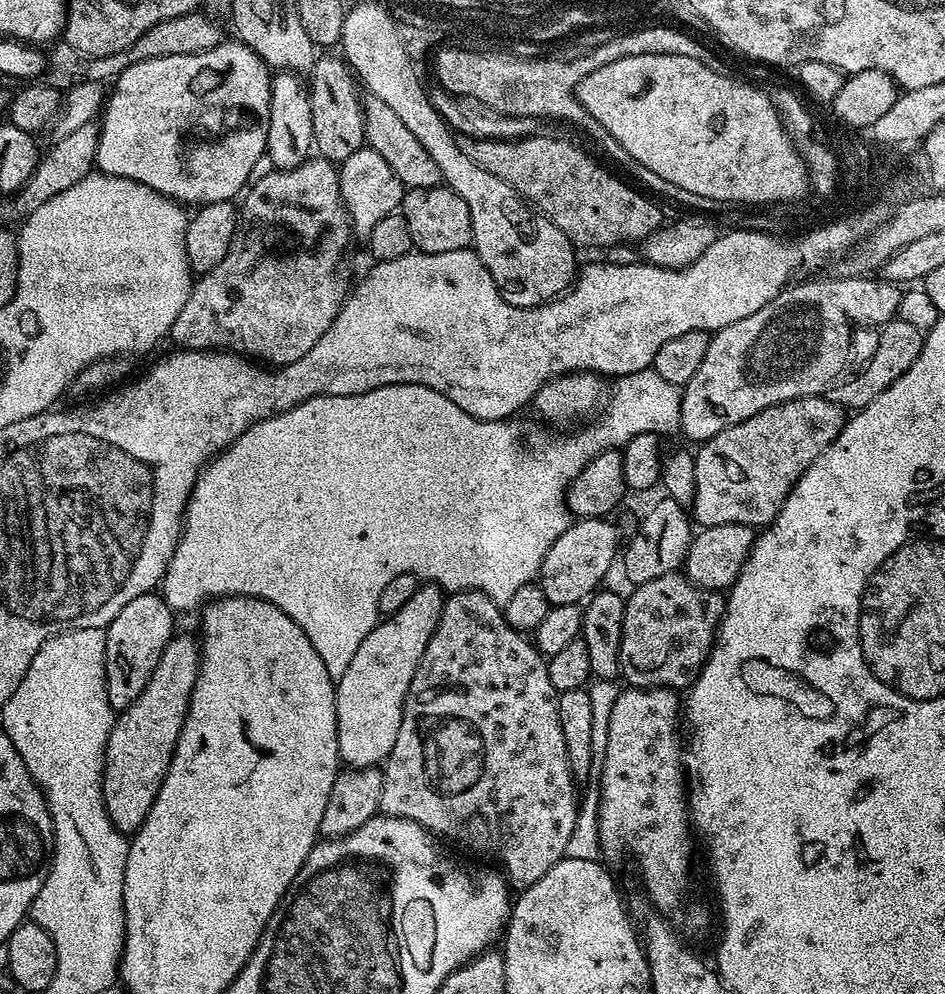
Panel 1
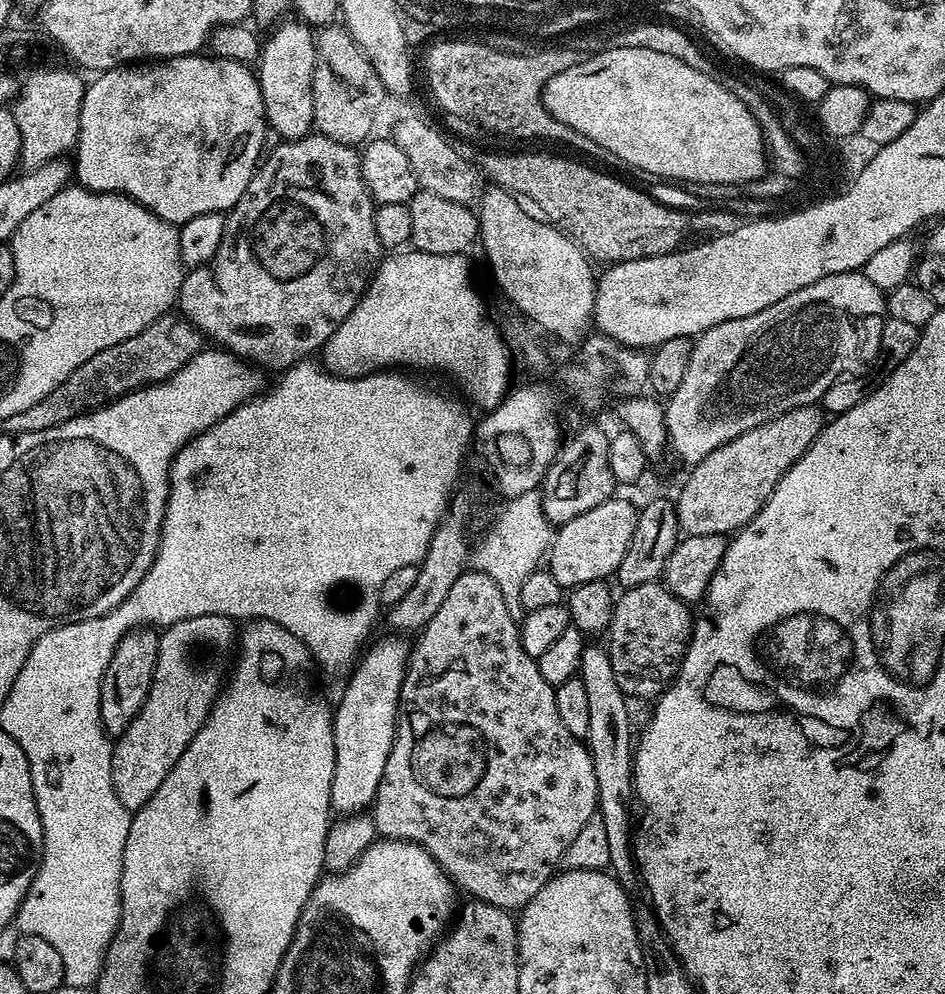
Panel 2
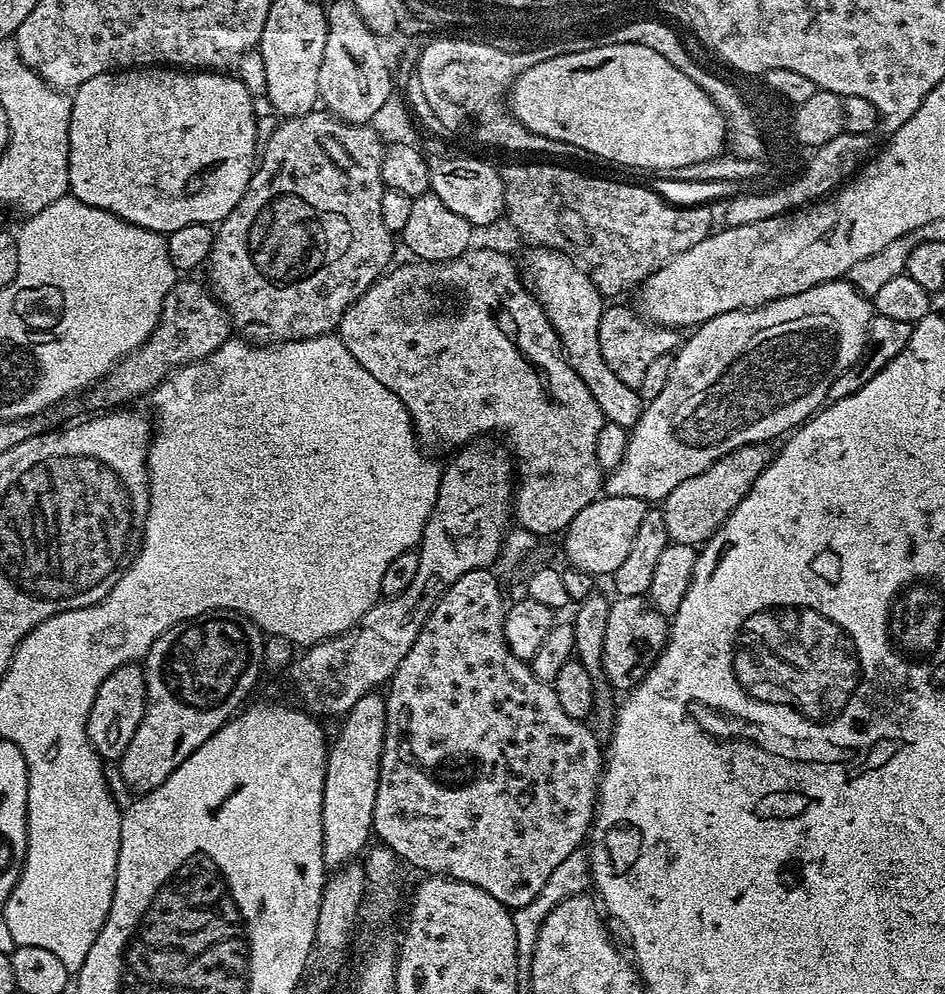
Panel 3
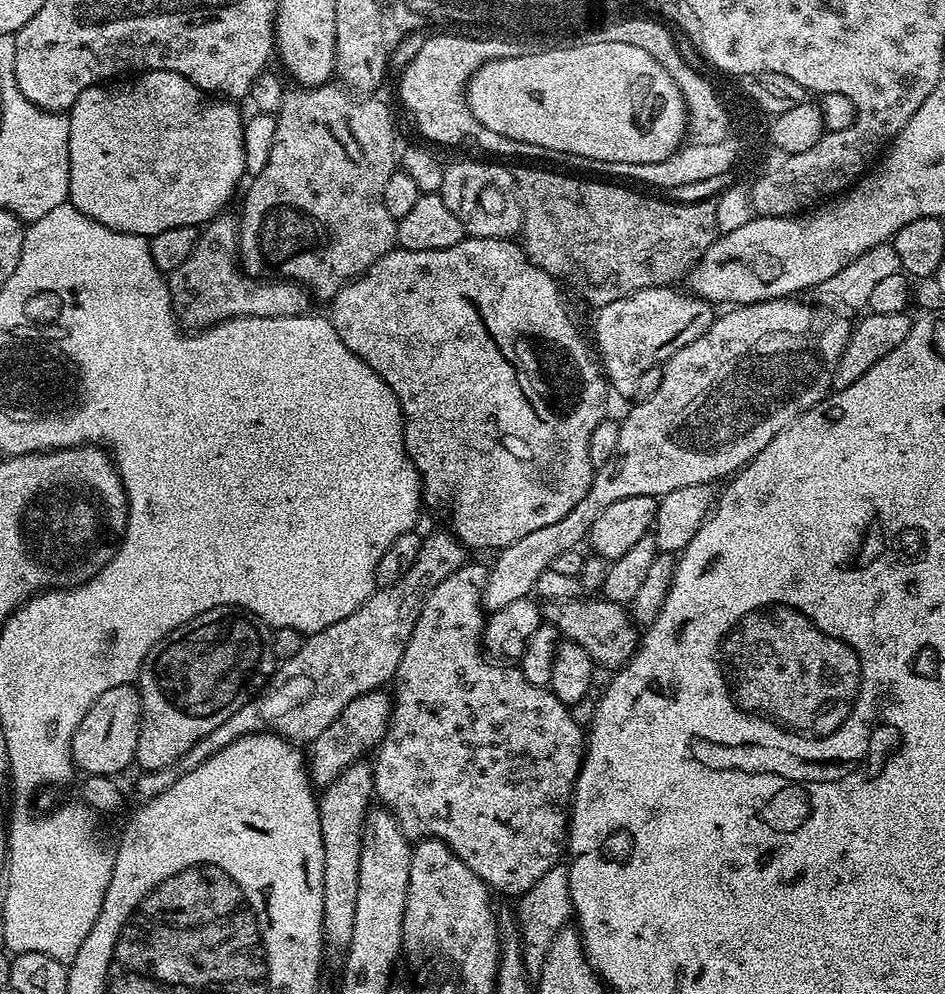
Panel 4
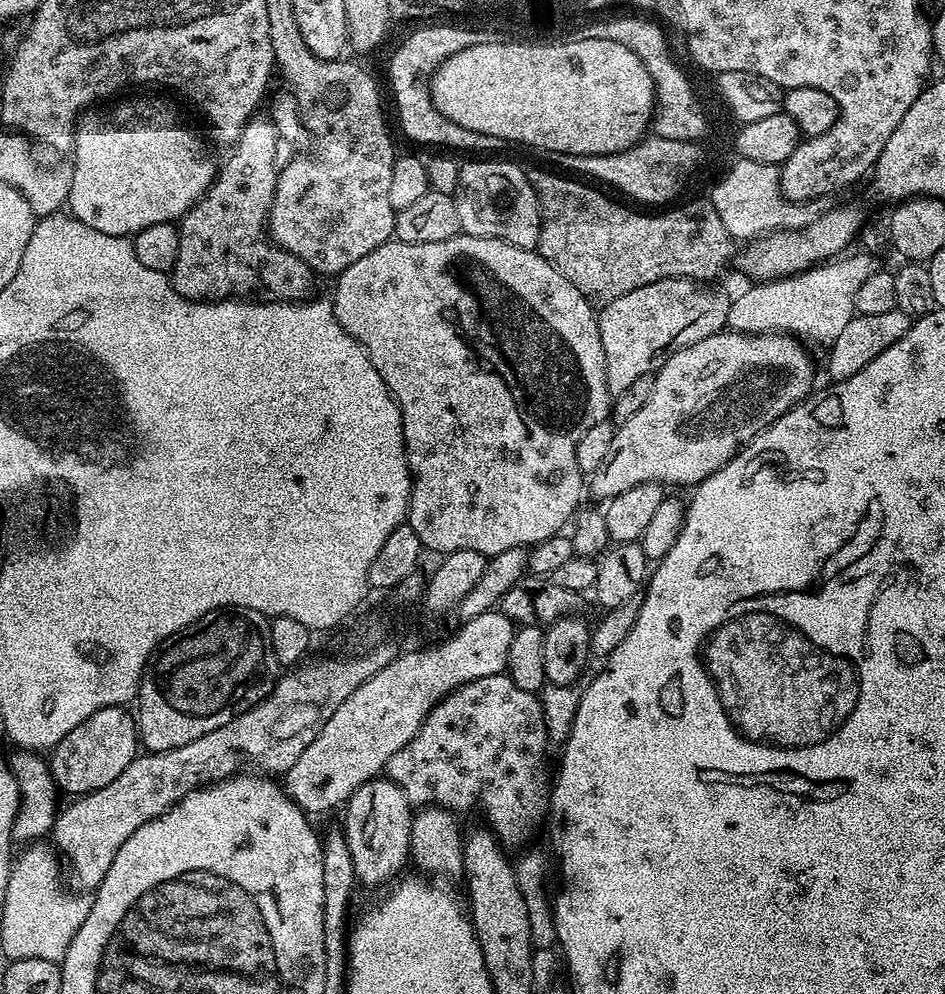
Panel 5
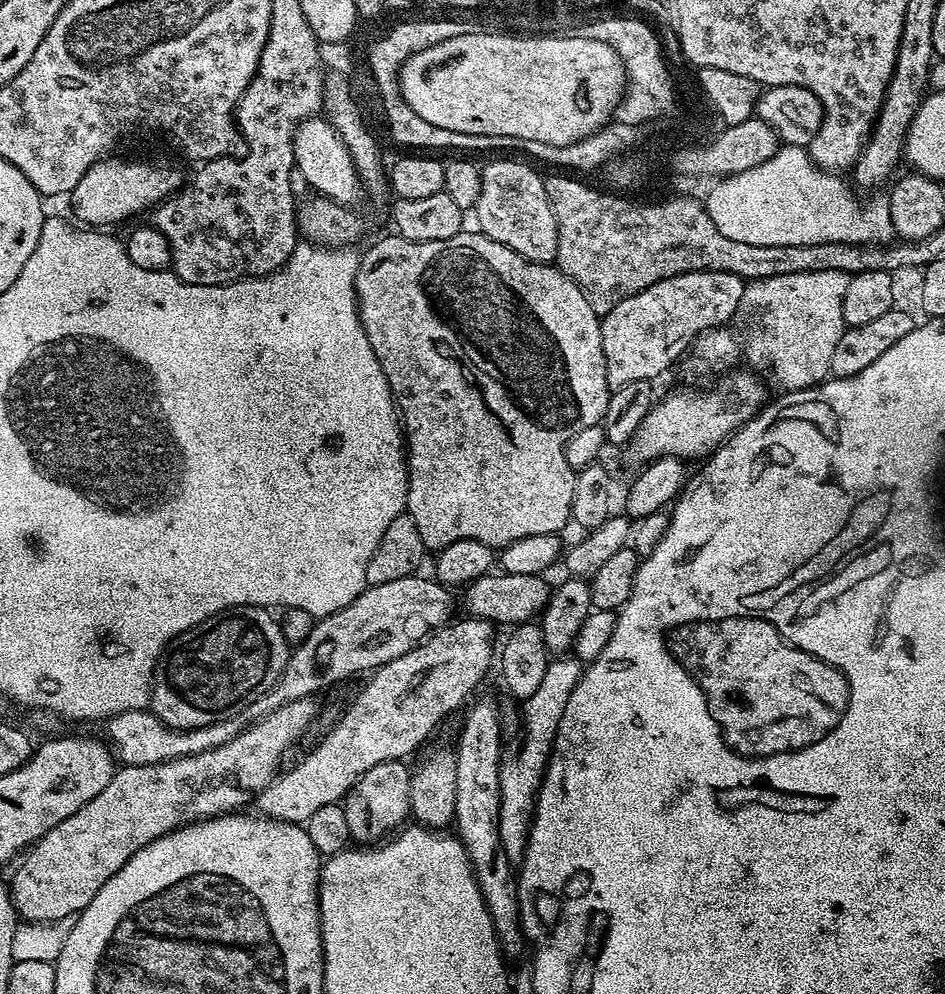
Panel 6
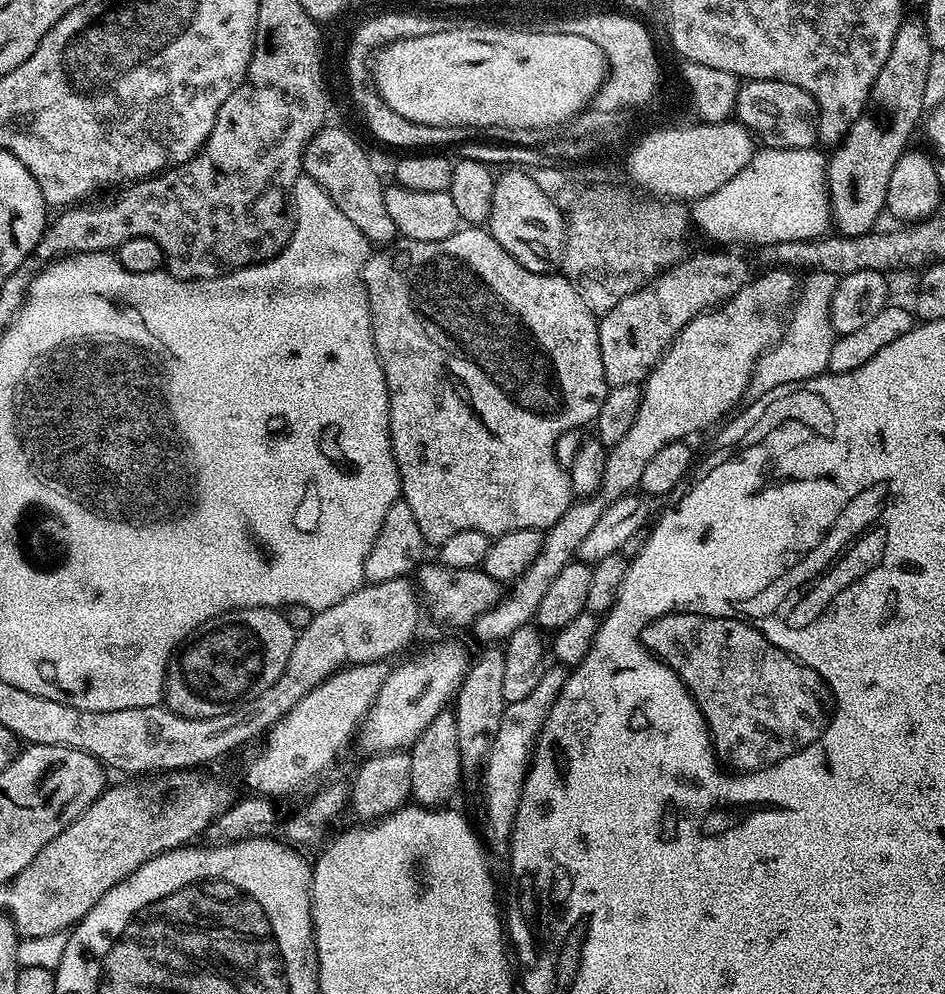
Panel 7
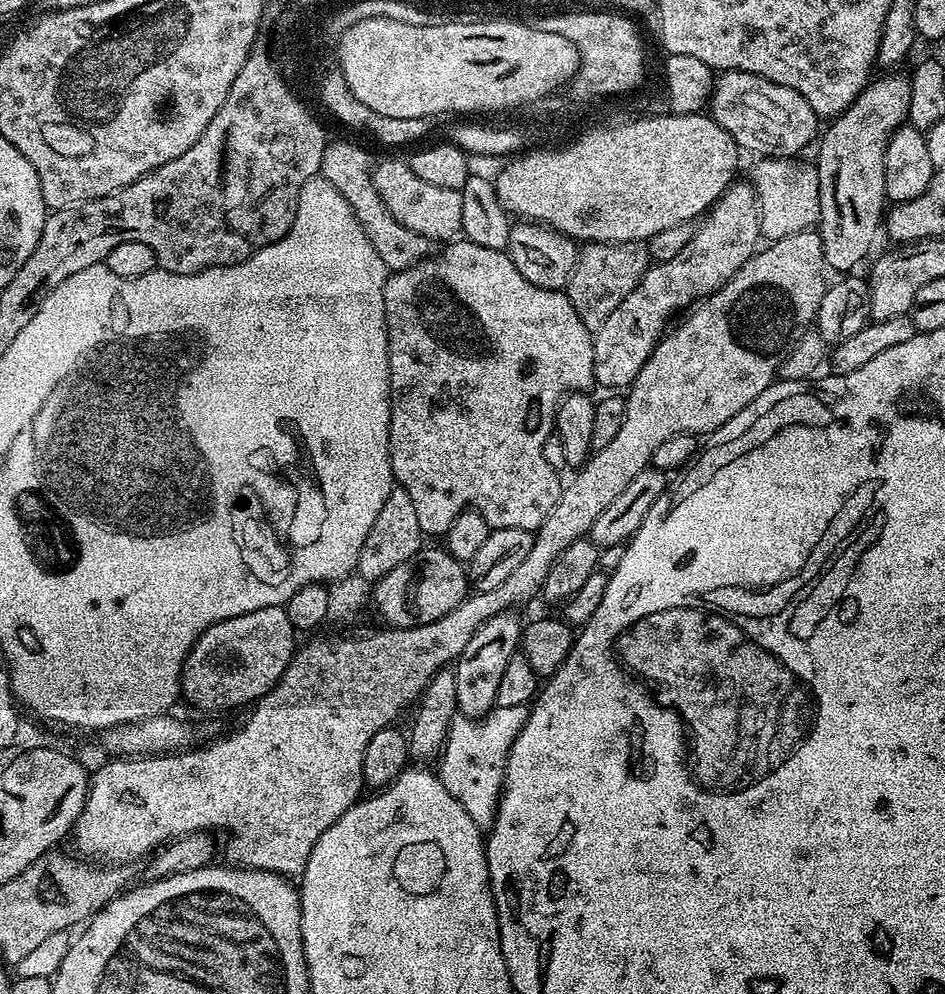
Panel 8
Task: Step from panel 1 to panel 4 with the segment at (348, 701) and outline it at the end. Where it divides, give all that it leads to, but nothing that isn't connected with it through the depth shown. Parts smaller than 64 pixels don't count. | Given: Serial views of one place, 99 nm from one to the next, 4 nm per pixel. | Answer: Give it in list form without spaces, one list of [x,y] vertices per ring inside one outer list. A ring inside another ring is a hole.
[[[368,762],[350,765],[318,796],[324,851],[322,866],[324,943],[329,949],[347,950],[354,934],[354,906],[358,906],[358,858],[362,850],[364,819],[373,800],[372,764]]]

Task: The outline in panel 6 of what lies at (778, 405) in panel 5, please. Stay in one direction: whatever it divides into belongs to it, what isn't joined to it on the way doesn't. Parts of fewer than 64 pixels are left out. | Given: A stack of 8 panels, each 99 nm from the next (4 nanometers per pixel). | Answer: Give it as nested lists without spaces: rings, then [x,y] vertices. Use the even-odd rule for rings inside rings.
[[[736,371],[721,375],[717,379],[720,381],[705,392],[680,388],[661,400],[659,397],[646,418],[642,418],[642,424],[631,440],[633,458],[639,462],[651,462],[662,456],[677,456],[679,460],[691,462],[711,456],[732,433],[760,413],[770,396],[755,371]]]

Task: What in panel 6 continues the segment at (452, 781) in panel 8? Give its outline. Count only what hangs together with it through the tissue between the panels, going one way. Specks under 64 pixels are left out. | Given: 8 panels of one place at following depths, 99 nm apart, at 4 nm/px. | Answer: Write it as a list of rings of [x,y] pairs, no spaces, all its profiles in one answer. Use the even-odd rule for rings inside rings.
[[[572,654],[549,659],[546,675],[542,677],[538,690],[522,701],[524,717],[520,720],[520,745],[513,756],[505,755],[500,765],[498,834],[502,834],[502,850],[506,850],[506,858],[510,858],[513,866],[519,866],[524,861],[528,832],[532,829],[532,813],[536,809],[536,797],[544,781],[558,722],[562,722],[562,710],[566,710],[566,702],[570,702],[570,694],[574,694],[574,686],[578,686],[584,669],[585,665]]]

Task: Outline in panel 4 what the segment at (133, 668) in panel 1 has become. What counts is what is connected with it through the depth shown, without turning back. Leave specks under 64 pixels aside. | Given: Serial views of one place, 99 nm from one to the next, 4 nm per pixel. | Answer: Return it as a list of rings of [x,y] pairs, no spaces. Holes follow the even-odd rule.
[[[132,684],[106,690],[106,694],[92,703],[90,710],[86,710],[86,718],[82,718],[82,722],[78,722],[78,730],[74,730],[73,765],[89,776],[104,775],[113,778],[119,777],[119,772],[126,771],[128,767],[133,767],[142,713],[144,708],[140,704],[139,691]]]

